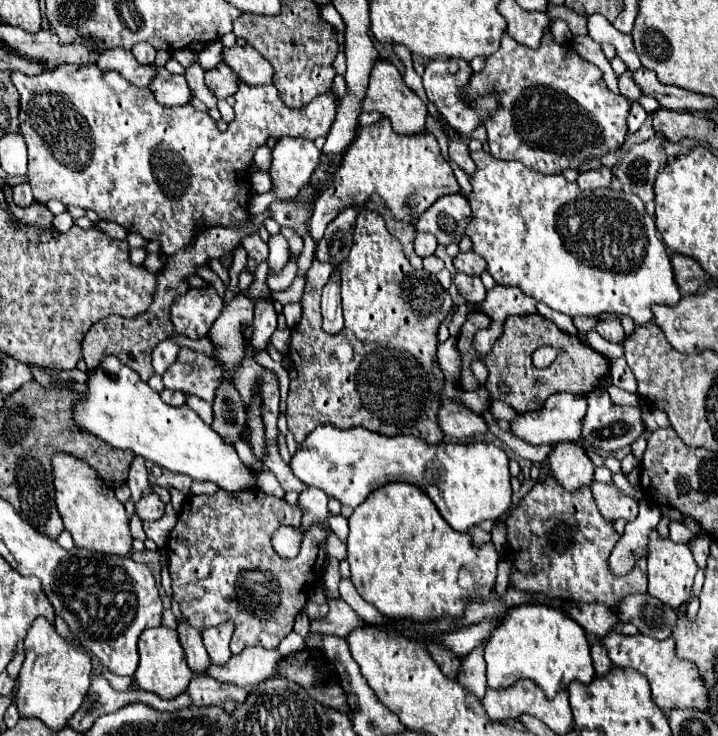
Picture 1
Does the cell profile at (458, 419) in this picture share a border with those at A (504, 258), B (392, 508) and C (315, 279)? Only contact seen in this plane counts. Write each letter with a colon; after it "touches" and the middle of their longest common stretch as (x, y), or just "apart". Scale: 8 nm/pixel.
A: apart
B: apart
C: touches (439, 422)

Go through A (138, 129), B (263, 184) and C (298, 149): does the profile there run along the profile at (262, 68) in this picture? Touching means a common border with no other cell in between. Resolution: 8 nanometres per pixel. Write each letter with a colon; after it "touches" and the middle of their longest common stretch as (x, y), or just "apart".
A: touches (255, 85)
B: apart
C: apart

